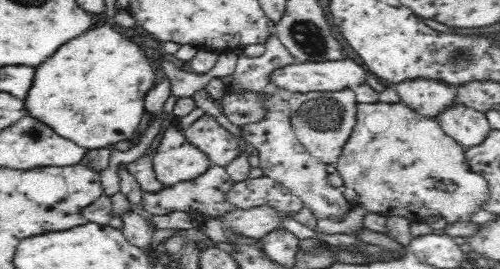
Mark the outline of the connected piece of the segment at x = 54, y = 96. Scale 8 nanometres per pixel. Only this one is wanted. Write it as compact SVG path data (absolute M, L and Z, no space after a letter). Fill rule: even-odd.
M97 27L85 31L83 35L65 43L45 67L35 69L35 83L29 93L27 112L33 111L45 123L49 123L59 135L73 139L77 145L90 150L93 148L109 149L132 138L133 133L141 127L145 115L145 99L157 85L155 61L145 53L145 49L123 33L113 31L111 27Z

